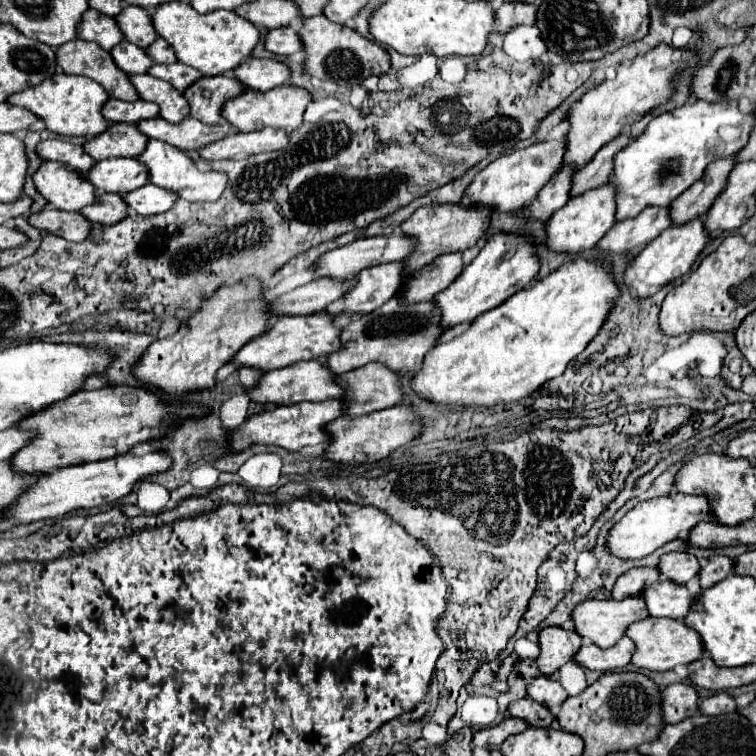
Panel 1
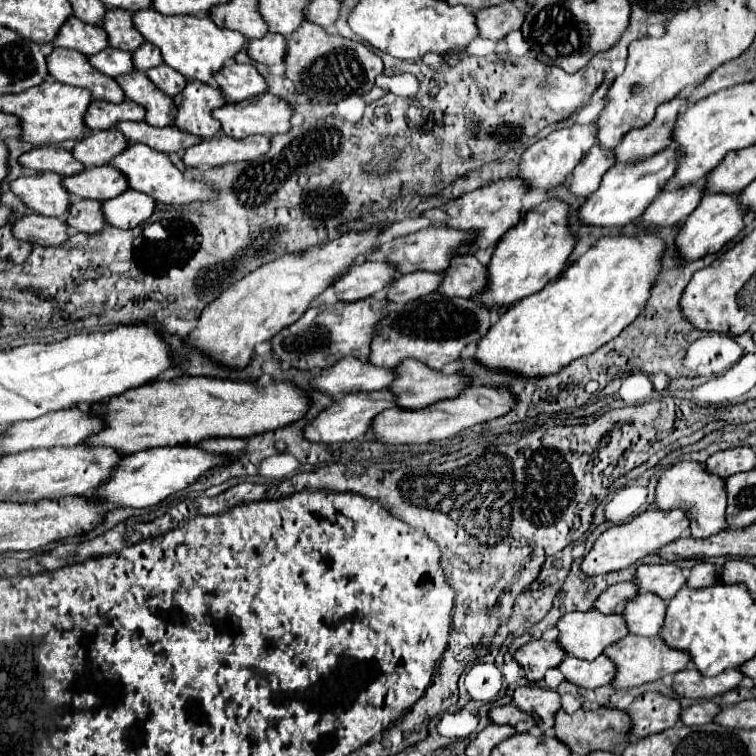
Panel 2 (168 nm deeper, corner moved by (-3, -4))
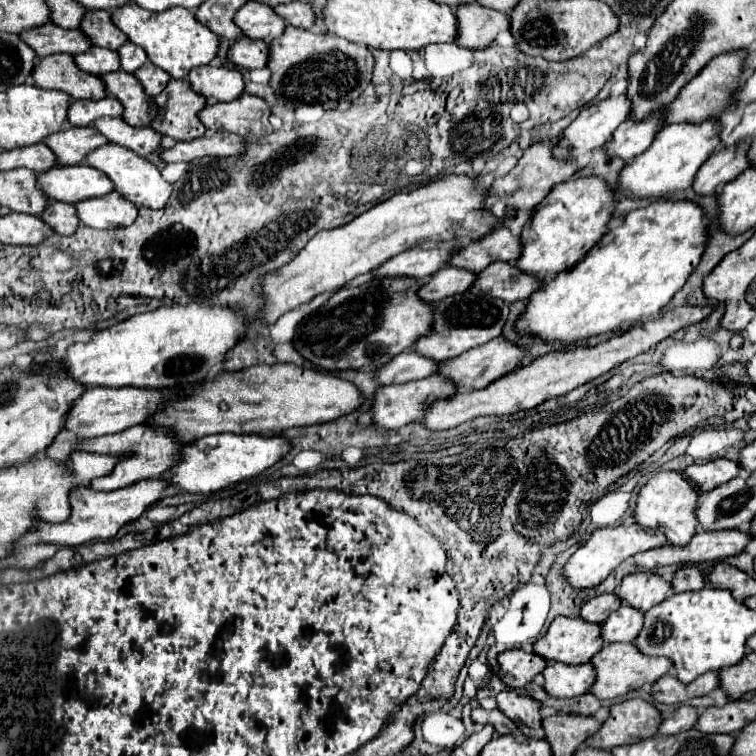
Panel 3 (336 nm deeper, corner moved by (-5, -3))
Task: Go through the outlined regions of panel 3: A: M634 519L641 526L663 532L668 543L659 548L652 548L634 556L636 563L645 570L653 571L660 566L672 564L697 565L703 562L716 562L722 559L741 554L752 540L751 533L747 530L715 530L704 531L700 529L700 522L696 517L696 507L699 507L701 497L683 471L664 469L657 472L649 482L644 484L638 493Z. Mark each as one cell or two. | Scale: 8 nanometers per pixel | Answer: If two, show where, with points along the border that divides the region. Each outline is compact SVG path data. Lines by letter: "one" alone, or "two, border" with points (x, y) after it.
A: two, border (700, 529), (684, 545), (668, 543)

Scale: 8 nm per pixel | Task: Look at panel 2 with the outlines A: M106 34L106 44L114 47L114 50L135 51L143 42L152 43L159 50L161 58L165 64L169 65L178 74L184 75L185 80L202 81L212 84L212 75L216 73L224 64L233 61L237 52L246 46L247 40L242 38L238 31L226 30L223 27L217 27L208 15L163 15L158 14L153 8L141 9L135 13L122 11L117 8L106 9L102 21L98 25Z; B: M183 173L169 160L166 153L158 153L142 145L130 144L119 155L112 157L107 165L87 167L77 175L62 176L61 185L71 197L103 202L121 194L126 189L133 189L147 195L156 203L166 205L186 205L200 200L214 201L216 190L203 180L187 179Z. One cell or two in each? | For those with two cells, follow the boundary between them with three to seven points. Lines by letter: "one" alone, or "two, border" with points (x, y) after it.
A: two, border (132, 14), (132, 26), (144, 41)
B: two, border (107, 164), (122, 174), (130, 188)

